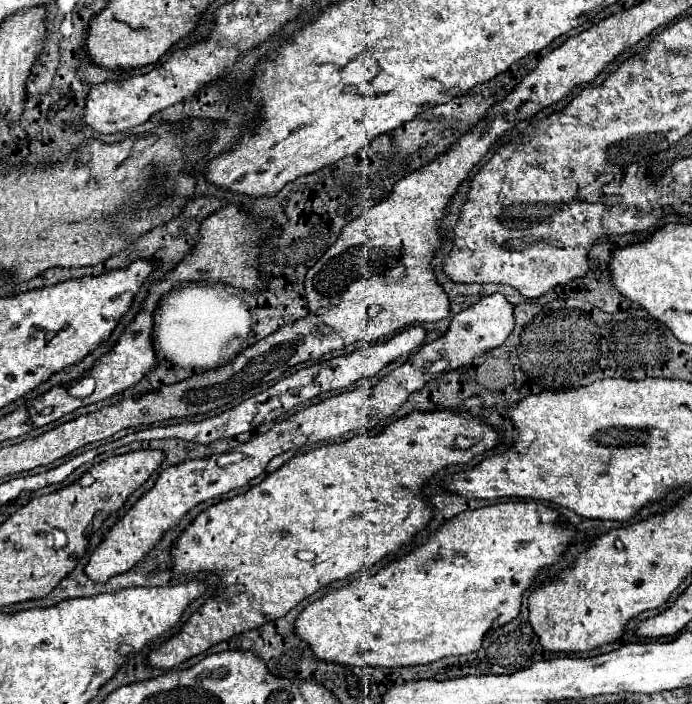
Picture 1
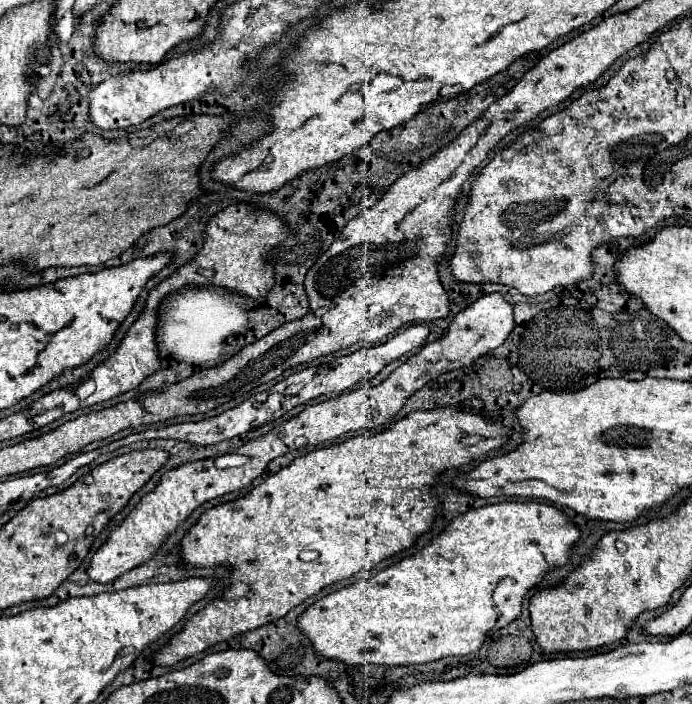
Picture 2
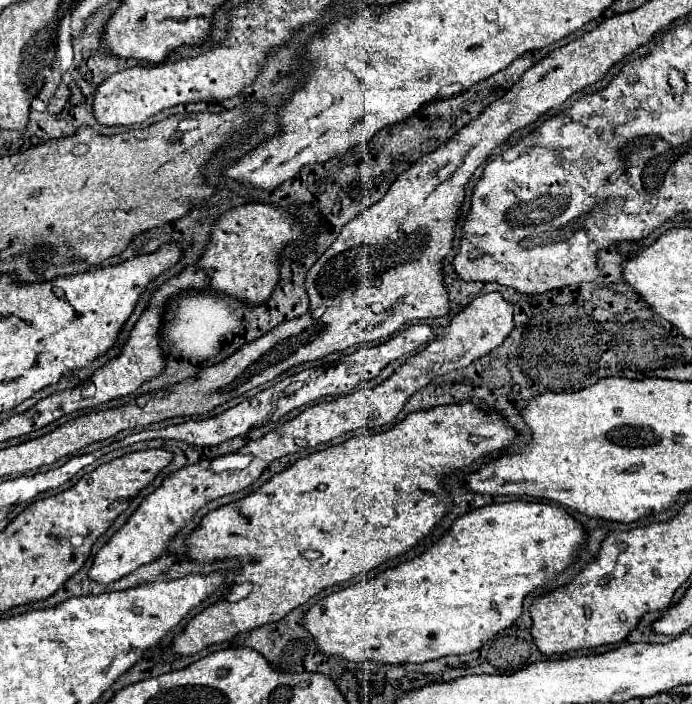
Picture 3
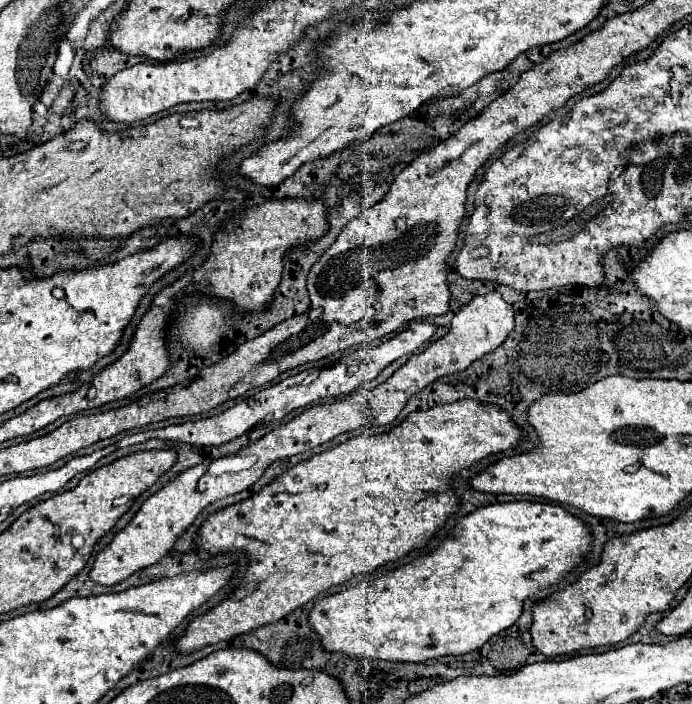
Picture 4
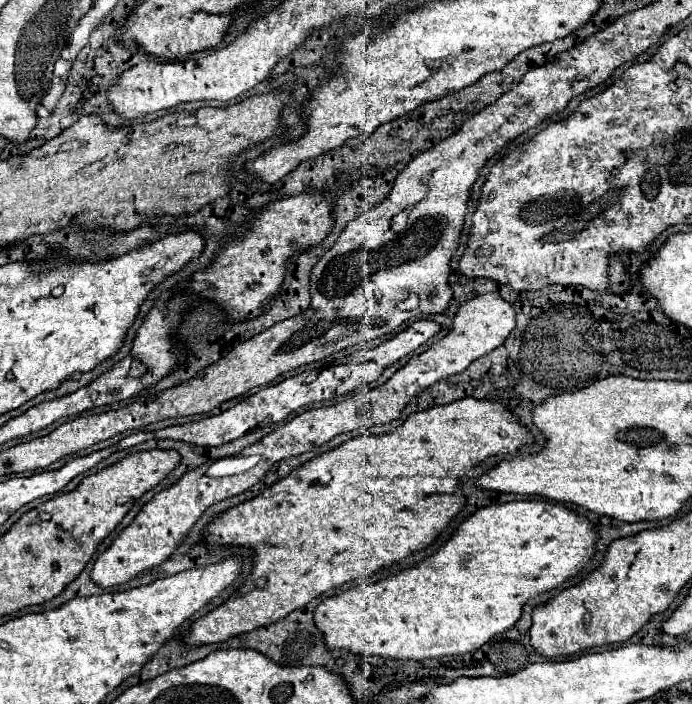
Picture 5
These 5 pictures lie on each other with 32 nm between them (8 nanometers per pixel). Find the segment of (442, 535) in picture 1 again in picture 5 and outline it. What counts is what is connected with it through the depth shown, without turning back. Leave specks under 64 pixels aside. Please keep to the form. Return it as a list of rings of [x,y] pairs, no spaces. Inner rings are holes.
[[[542,500],[492,504],[462,520],[438,552],[412,568],[380,578],[374,584],[354,584],[346,592],[324,598],[314,608],[314,624],[320,628],[328,648],[362,656],[426,660],[466,654],[482,648],[492,636],[510,630],[518,622],[524,602],[534,594],[560,586],[584,568],[594,556],[594,542],[594,524],[562,504]]]

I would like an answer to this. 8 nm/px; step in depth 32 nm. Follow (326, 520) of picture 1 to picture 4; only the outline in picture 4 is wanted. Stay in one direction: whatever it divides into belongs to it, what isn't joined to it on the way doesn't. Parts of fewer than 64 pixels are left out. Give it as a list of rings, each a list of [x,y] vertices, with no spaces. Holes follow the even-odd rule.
[[[460,400],[430,410],[418,410],[390,432],[354,436],[344,444],[314,454],[274,478],[250,498],[210,514],[194,536],[200,558],[208,560],[208,556],[242,552],[246,554],[246,574],[242,582],[256,582],[258,586],[244,600],[224,600],[196,616],[188,624],[186,634],[176,640],[176,650],[190,654],[204,646],[232,640],[238,634],[278,622],[320,592],[338,586],[352,576],[374,572],[378,566],[398,560],[410,550],[422,548],[458,508],[458,500],[450,486],[452,478],[484,456],[514,448],[520,438],[522,430],[510,416],[490,404],[484,406],[474,400]]]

